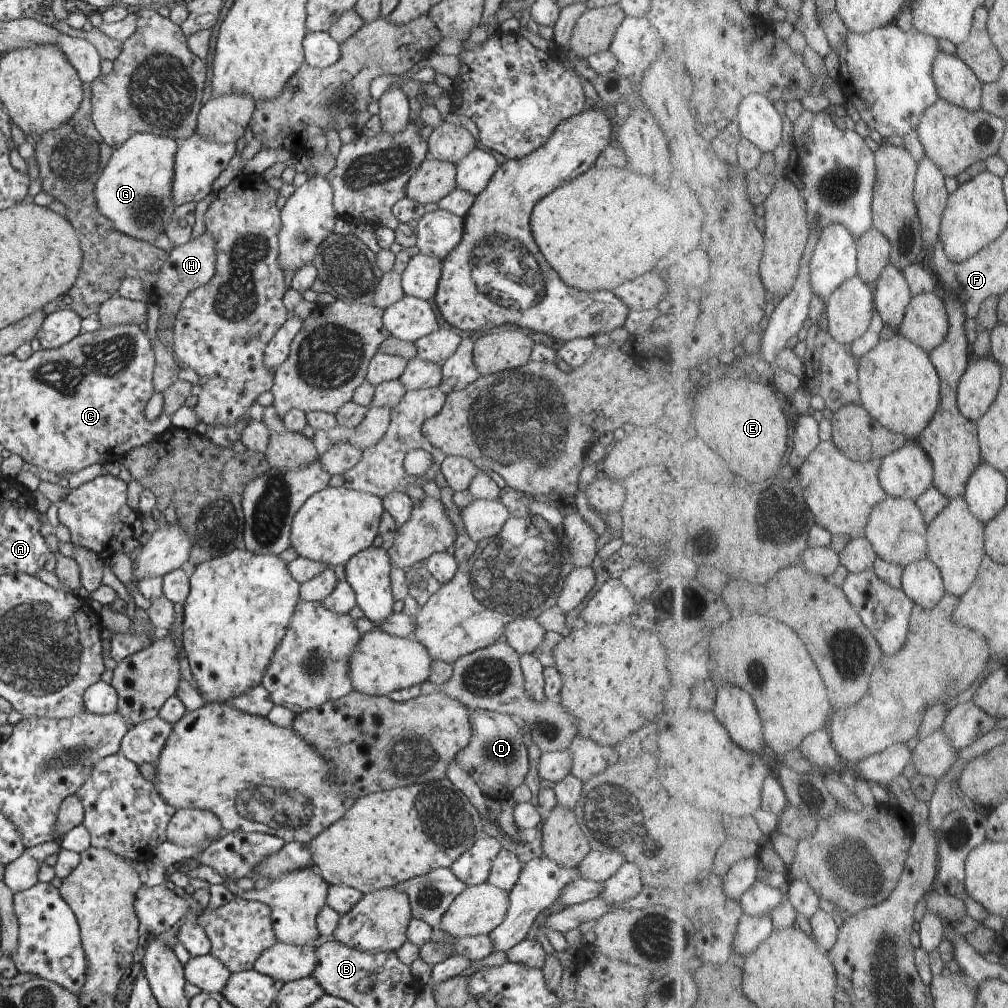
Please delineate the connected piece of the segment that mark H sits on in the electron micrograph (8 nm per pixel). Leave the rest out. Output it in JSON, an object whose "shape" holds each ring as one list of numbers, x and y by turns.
{"shape":[[208,232,172,250,158,272,156,280,156,294,160,297,157,304,161,313,175,316,180,308,180,302,186,298,188,292,207,284,214,276,216,256,216,240]]}

